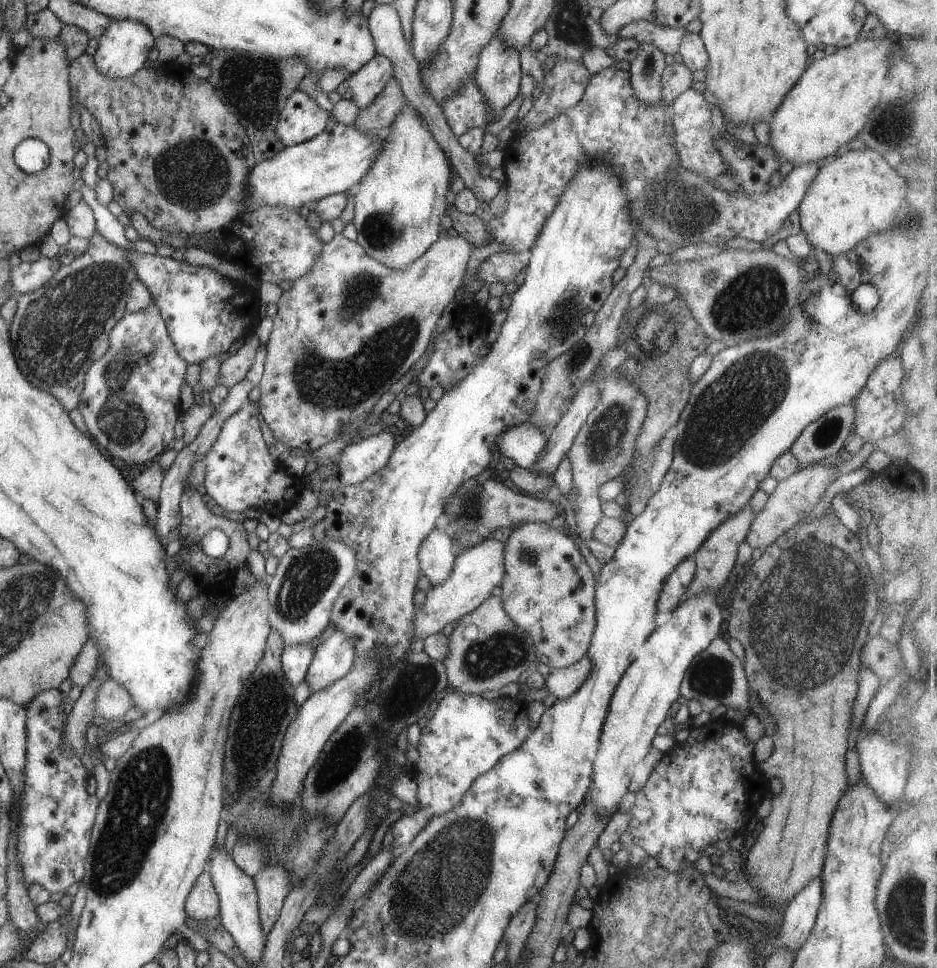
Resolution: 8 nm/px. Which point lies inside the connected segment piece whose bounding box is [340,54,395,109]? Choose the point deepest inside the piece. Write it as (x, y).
(365, 85)

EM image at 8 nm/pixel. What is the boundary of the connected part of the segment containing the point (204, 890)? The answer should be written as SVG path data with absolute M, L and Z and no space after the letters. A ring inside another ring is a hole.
M204 871L186 897L187 916L196 920L214 918L219 914L219 896L211 879L211 872Z

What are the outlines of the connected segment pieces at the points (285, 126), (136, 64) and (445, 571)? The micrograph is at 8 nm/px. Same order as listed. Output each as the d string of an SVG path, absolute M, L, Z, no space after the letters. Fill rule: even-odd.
M298 88L288 97L280 113L277 139L285 147L306 142L320 134L330 118L329 112Z
M113 19L99 36L99 45L93 55L98 72L112 78L126 78L144 66L148 52L155 46L155 36L145 24L132 19Z
M441 525L434 527L426 536L417 557L421 574L426 575L432 587L442 584L449 577L456 554L451 536Z

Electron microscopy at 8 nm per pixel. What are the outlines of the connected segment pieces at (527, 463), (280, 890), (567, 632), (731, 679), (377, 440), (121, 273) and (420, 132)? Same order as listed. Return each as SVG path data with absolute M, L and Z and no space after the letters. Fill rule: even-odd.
M526 421L506 429L499 436L498 450L514 464L529 470L545 447L547 436L536 425Z
M268 863L253 876L262 932L267 935L279 919L283 902L291 891L291 876L280 863Z
M533 522L523 523L516 528L513 528L512 535L507 543L505 543L505 557L504 566L505 573L501 584L502 595L501 598L503 607L505 608L506 614L517 624L520 628L523 628L530 636L534 639L535 647L537 650L537 660L543 662L549 666L550 669L559 669L567 667L577 660L584 658L587 655L592 635L595 631L595 624L597 621L595 611L595 584L596 575L592 572L592 569L588 566L587 560L583 557L581 550L569 538L566 534L561 534L558 530L552 528L548 523Z
M721 636L712 640L700 654L696 654L696 658L685 672L679 693L688 701L690 699L700 701L703 710L711 714L720 705L738 708L740 712L745 711L746 716L751 713L749 678L746 676L745 666Z
M388 430L350 443L337 456L340 469L337 485L347 487L358 484L384 468L395 446L394 436Z
M96 231L84 254L77 256L70 265L62 265L38 290L18 296L17 311L10 323L10 336L18 366L30 384L56 396L68 414L80 402L86 371L106 354L110 331L126 314L128 293L137 279L137 272L127 259L127 252Z
M408 100L387 131L382 150L373 165L356 184L353 224L357 230L358 244L370 258L380 261L391 269L403 269L440 239L442 229L440 220L447 210L446 194L451 185L450 175L454 174L454 169L430 127Z

